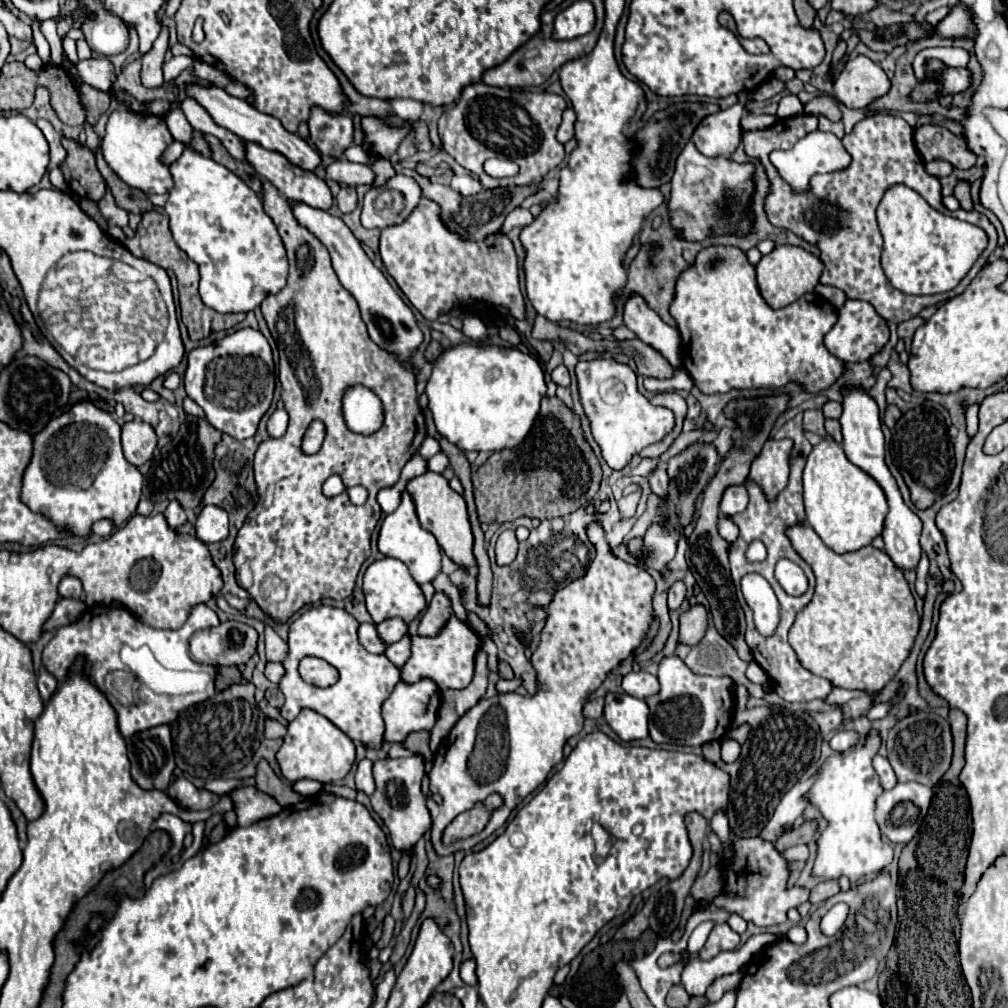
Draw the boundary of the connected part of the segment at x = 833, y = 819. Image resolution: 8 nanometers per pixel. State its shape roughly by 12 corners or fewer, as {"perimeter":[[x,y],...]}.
{"perimeter":[[880,732],[828,756],[806,800],[828,822],[816,878],[850,884],[892,862],[874,820]]}

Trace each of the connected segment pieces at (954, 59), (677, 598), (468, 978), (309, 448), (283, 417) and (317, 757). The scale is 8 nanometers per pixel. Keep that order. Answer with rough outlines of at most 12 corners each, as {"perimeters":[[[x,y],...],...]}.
{"perimeters":[[[926,48],[918,52],[918,76],[922,62],[938,58],[948,66],[966,66],[970,52],[964,48]],[[674,582],[668,590],[668,608],[680,608],[686,584]],[[466,960],[460,968],[460,976],[468,986],[476,986],[476,964]],[[324,423],[309,425],[302,442],[302,452],[314,454],[321,448]],[[284,408],[268,420],[268,434],[272,438],[284,436],[288,414]],[[302,710],[278,762],[288,782],[338,782],[354,742],[328,718]]]}

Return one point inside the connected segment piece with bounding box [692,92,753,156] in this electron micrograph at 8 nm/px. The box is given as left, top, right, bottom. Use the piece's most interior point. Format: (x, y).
(718, 135)

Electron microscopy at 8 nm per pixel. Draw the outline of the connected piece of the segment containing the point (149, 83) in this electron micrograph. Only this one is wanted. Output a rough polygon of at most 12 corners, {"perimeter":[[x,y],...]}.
{"perimeter":[[168,28],[142,56],[142,86],[162,86]]}

